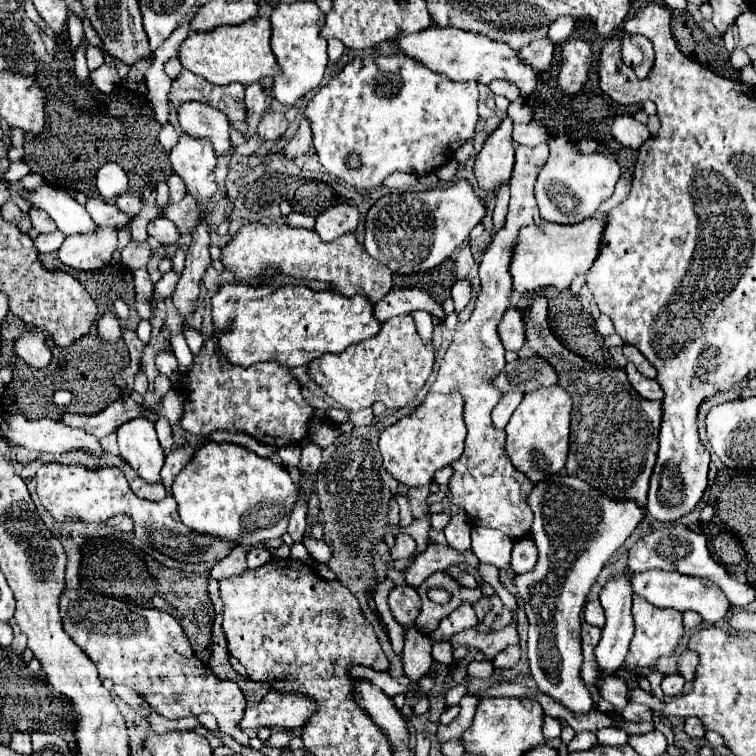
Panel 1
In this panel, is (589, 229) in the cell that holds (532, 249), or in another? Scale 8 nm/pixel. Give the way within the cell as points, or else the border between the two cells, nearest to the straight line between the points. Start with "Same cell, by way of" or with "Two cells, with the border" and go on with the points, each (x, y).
Same cell, by way of (560, 239)

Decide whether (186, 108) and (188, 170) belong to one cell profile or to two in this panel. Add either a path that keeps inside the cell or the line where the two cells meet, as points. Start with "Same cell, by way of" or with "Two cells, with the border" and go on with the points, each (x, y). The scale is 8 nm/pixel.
Two cells, with the border (183, 132), (187, 132), (187, 134), (190, 134), (194, 137), (208, 138), (212, 142), (215, 154), (218, 157)

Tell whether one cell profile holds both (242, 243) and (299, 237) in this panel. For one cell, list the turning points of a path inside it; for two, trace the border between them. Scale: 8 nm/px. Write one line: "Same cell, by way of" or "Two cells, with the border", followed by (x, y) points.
Same cell, by way of (257, 243)

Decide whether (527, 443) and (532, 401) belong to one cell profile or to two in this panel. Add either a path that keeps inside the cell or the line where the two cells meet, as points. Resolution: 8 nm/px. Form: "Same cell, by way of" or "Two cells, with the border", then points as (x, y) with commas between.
Same cell, by way of (539, 415)

